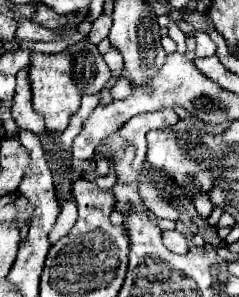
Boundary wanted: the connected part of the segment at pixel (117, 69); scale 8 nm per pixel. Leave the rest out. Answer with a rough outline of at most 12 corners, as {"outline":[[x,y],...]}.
{"outline":[[110,48],[103,58],[112,78],[120,78],[124,68],[122,54]]}

